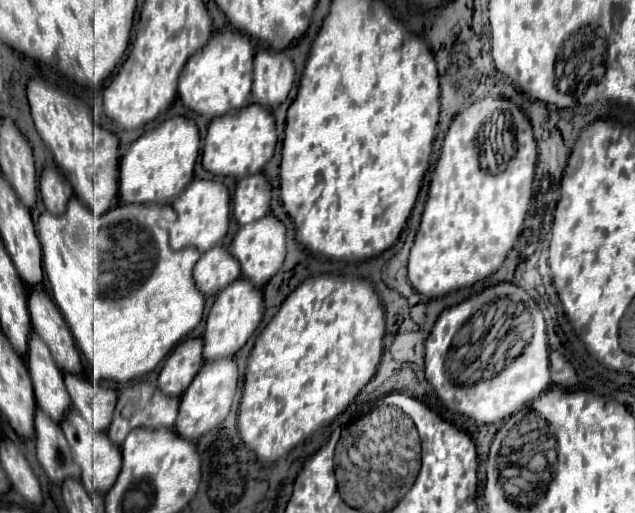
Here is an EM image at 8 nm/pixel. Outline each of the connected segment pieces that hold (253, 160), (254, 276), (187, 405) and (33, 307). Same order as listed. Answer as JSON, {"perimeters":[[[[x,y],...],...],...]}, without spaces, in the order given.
{"perimeters":[[[[248,105],[244,111],[222,115],[220,119],[210,121],[208,133],[202,149],[202,167],[212,175],[242,179],[246,175],[256,175],[272,159],[276,149],[276,125],[268,109]]],[[[268,213],[264,219],[258,219],[256,223],[240,227],[240,231],[234,235],[230,245],[232,257],[240,263],[240,275],[248,279],[252,285],[262,289],[270,279],[282,269],[284,257],[286,257],[286,227]]],[[[228,357],[228,359],[216,359],[212,363],[204,363],[200,373],[194,377],[194,381],[190,383],[190,387],[184,391],[180,399],[180,411],[174,425],[176,435],[188,441],[198,441],[202,435],[218,427],[230,413],[234,393],[236,393],[236,383],[238,383],[238,367],[234,359]]],[[[34,287],[28,299],[28,307],[30,307],[30,317],[32,317],[32,327],[52,351],[56,365],[62,371],[68,371],[72,375],[82,375],[80,353],[74,345],[70,331],[66,329],[66,323],[58,307],[52,303],[50,295],[42,287],[38,289]]]]}

